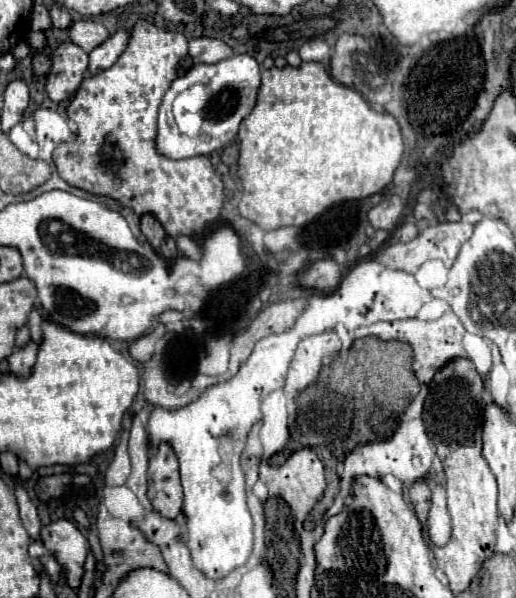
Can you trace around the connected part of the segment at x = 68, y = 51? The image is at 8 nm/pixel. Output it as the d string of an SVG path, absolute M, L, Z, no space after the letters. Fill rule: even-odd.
M61 43L53 55L53 65L47 75L47 95L51 101L65 101L79 89L85 69L89 65L87 53L75 43Z

